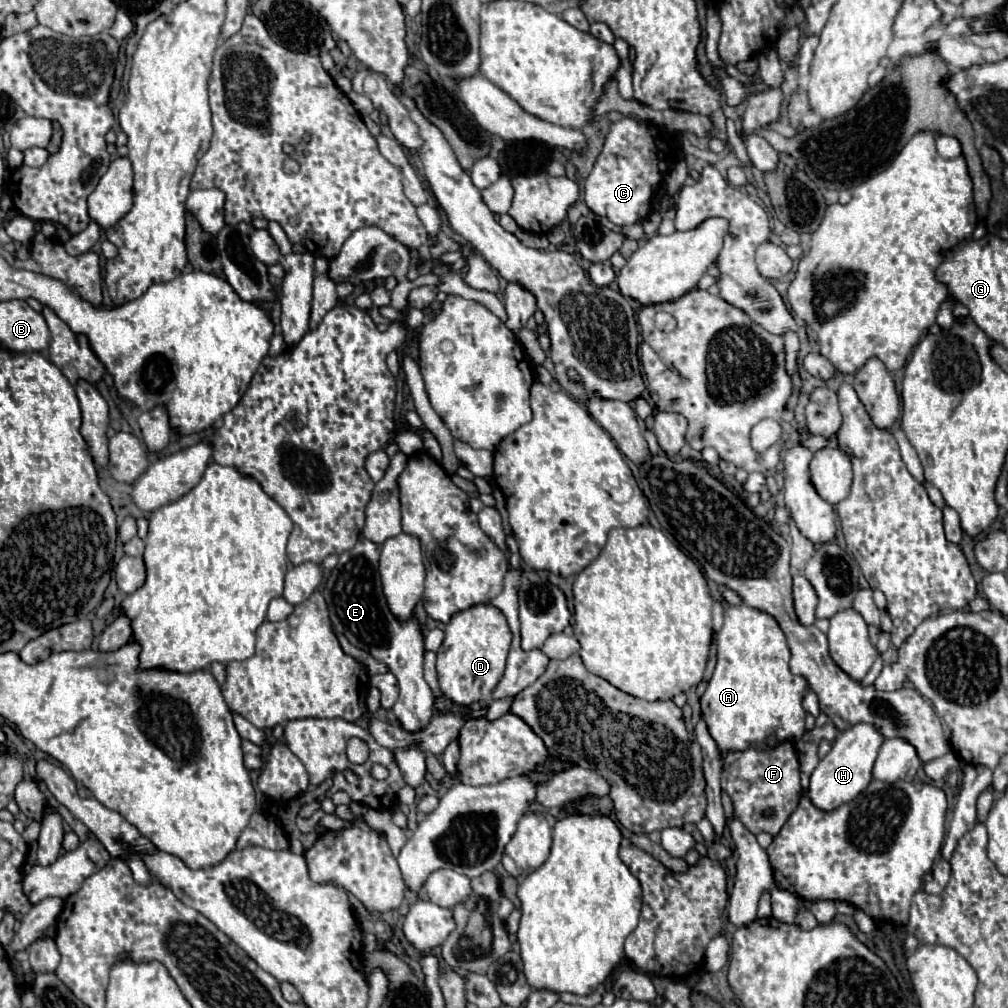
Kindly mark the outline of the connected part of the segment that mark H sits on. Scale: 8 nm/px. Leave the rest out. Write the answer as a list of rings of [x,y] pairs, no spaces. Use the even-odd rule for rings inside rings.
[[[855,724],[839,732],[837,738],[833,740],[831,752],[819,762],[819,766],[811,774],[809,798],[813,800],[813,804],[821,810],[833,810],[839,804],[849,802],[859,792],[863,792],[873,780],[873,766],[883,742],[885,742],[885,736],[873,724]]]

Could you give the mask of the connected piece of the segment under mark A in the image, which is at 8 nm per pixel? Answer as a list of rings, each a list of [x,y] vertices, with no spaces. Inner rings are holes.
[[[747,604],[727,606],[725,622],[717,636],[717,666],[701,696],[703,720],[721,752],[747,750],[749,744],[777,734],[779,742],[797,742],[805,734],[801,700],[807,682],[789,670],[791,652],[777,620]]]

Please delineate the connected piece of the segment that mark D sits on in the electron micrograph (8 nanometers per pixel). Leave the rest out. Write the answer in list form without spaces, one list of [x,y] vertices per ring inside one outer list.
[[[475,604],[457,612],[451,624],[445,626],[445,640],[437,650],[437,676],[443,694],[459,706],[491,702],[491,692],[505,670],[509,646],[511,630],[507,618],[493,604]]]

